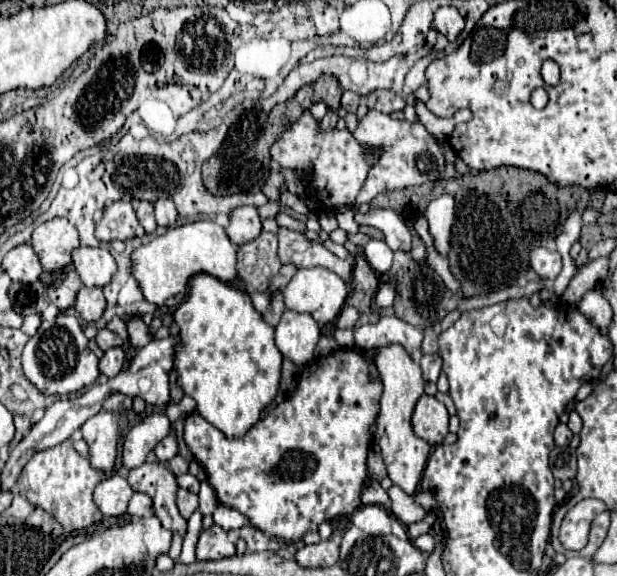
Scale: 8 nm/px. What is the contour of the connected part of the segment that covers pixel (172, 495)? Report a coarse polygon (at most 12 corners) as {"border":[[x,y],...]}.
{"border":[[161,462],[133,468],[127,482],[153,500],[161,526],[185,534],[177,480]]}

